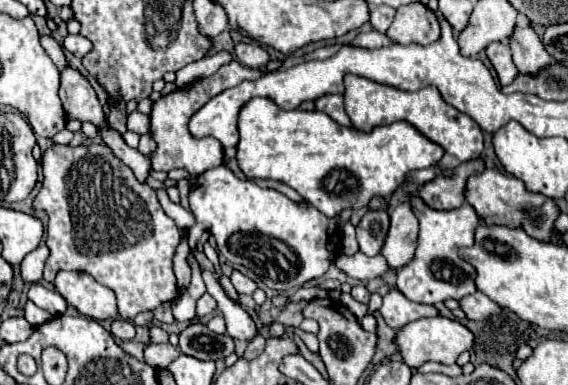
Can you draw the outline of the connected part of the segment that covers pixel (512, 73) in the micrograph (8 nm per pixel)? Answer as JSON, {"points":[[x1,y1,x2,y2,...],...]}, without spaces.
{"points":[[492,42,486,48,486,56,488,56,488,60,492,62,492,66,494,66,496,74,498,74,500,86,510,84,518,76,518,68,512,62,512,54,510,54,510,46,508,44]]}

